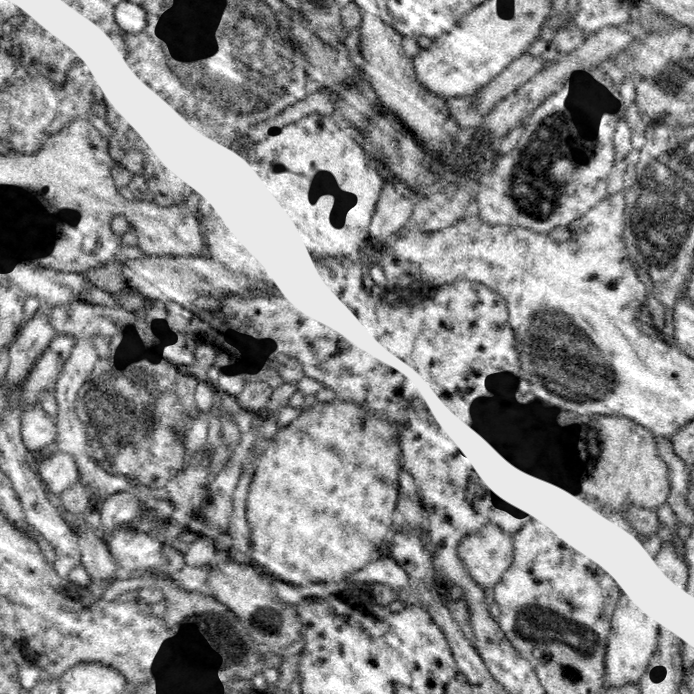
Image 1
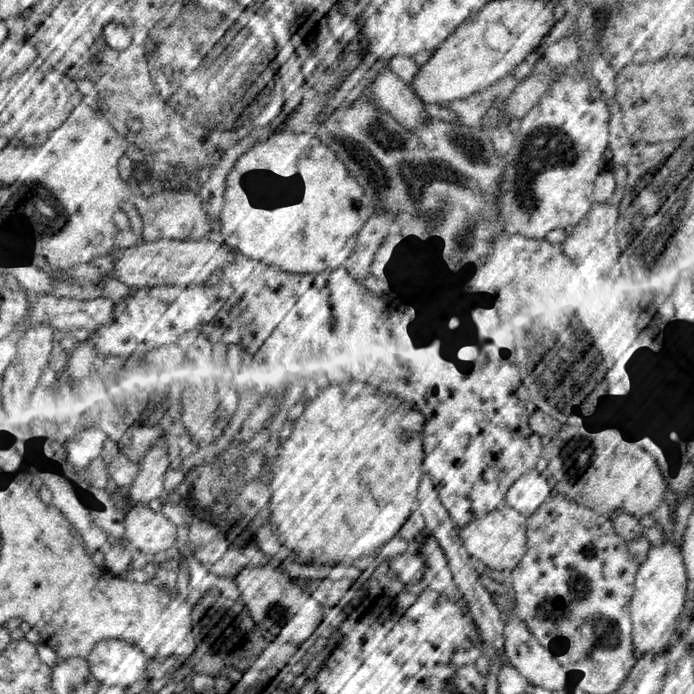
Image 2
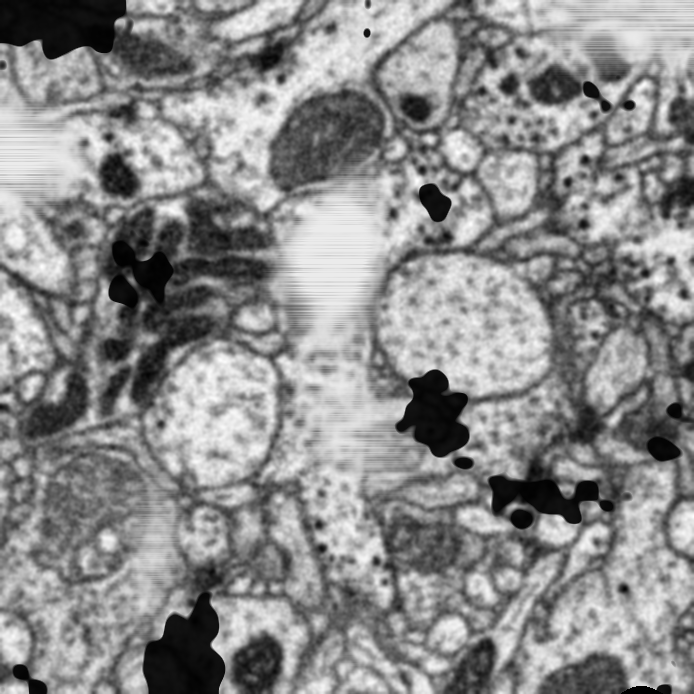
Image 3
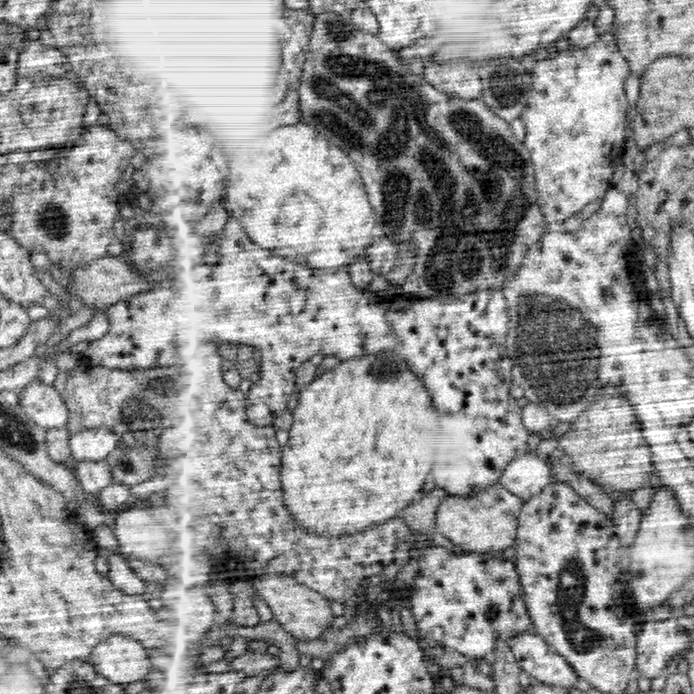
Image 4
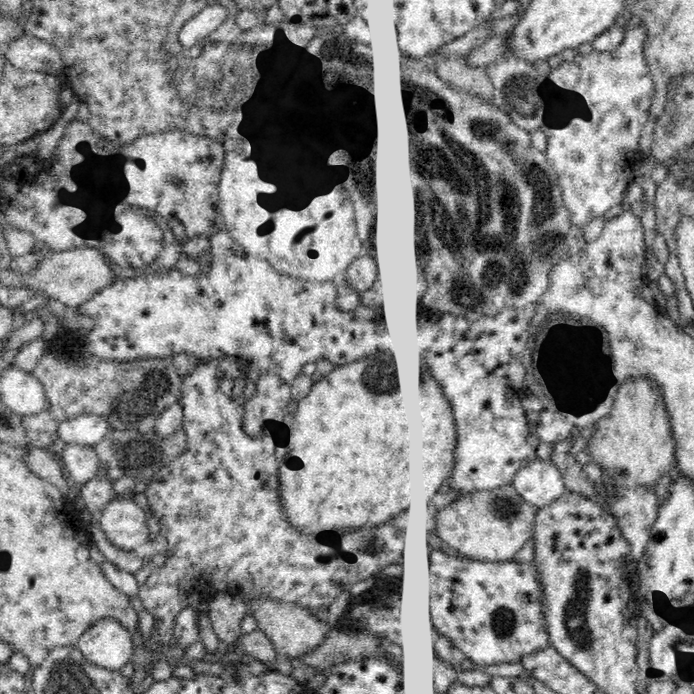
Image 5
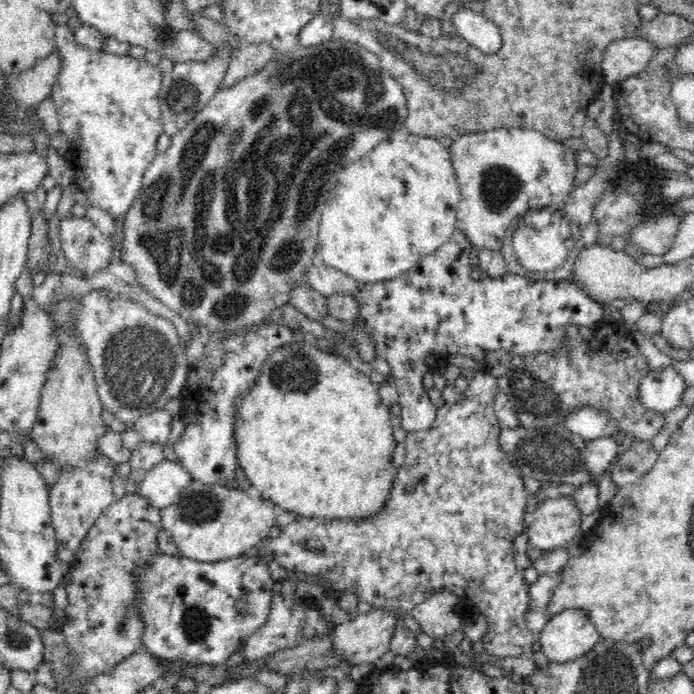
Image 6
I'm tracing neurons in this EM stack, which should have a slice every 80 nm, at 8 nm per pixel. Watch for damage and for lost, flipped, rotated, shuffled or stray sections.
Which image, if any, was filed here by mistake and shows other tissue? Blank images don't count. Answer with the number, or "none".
none

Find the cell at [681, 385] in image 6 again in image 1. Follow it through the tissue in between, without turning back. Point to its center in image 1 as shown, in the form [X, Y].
[39, 430]

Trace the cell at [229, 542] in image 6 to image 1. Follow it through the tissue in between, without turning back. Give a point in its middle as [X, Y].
[487, 554]

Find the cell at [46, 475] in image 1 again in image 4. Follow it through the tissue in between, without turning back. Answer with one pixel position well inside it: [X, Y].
[94, 445]

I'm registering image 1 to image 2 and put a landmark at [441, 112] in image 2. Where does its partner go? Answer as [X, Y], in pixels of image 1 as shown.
[455, 102]

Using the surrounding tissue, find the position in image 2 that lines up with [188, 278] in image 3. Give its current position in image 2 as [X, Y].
[434, 202]

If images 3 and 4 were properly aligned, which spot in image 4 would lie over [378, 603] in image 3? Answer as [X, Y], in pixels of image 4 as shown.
[90, 347]

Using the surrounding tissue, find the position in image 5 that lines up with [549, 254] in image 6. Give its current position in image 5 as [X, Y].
[128, 255]

